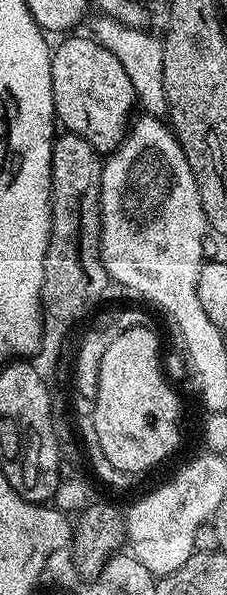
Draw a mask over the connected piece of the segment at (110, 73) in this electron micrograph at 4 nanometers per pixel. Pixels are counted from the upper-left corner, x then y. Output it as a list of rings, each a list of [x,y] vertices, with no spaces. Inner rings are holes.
[[[72,34],[51,52],[51,77],[53,79],[53,105],[55,118],[68,132],[85,137],[89,145],[100,153],[116,151],[127,135],[132,122],[131,110],[137,107],[137,98],[129,74],[107,48],[86,34]]]

